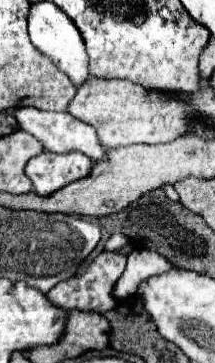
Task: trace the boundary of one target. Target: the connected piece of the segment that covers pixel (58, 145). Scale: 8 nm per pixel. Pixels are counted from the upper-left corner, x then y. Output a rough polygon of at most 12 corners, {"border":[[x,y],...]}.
{"border":[[16,110],[24,132],[56,154],[106,160],[96,130],[72,114]]}

